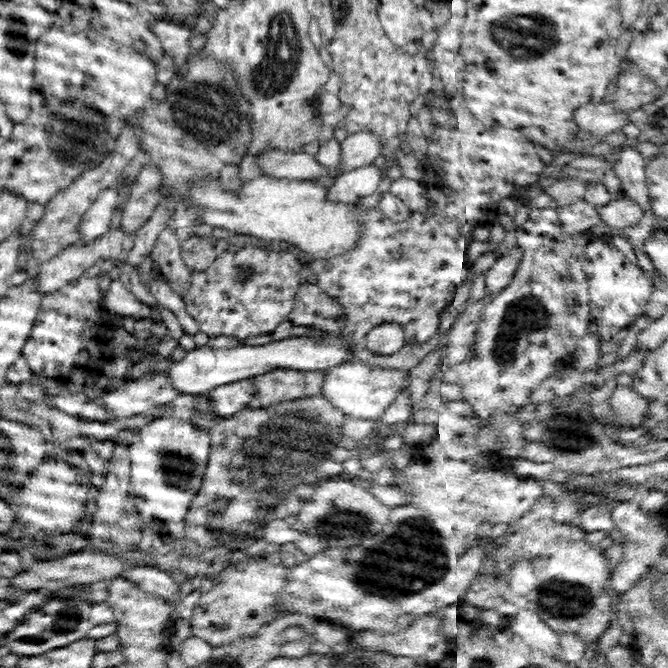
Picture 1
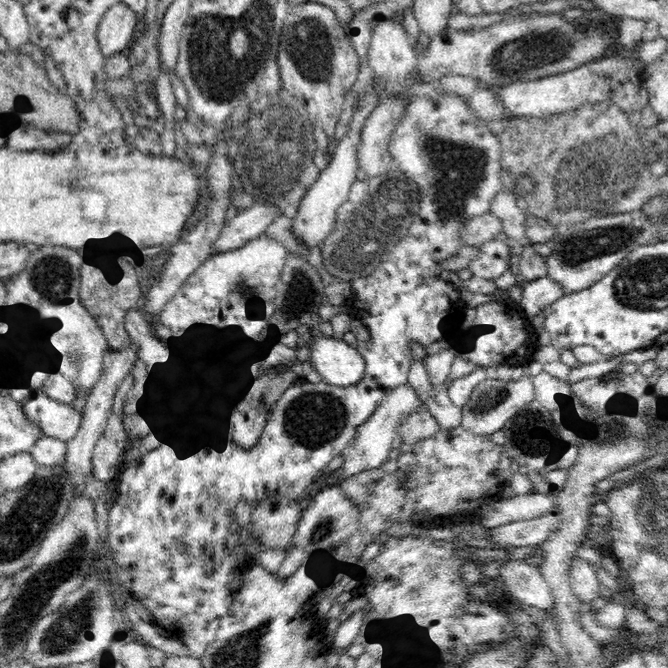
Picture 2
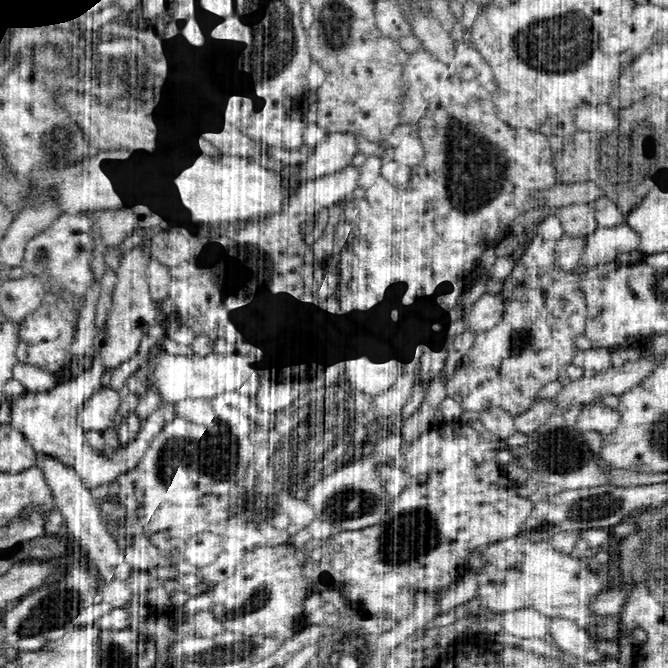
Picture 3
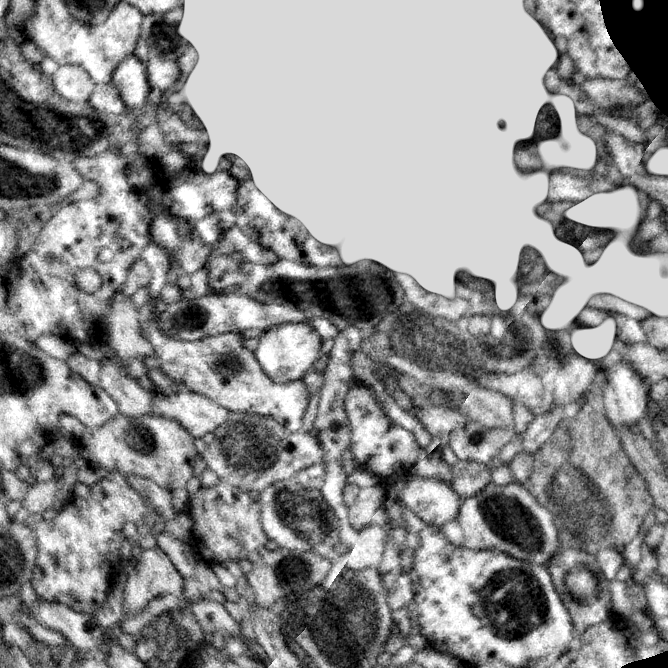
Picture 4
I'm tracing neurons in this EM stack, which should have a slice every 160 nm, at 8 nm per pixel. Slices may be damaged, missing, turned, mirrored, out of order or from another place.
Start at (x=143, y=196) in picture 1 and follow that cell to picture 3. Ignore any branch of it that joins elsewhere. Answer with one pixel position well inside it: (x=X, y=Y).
(x=114, y=225)

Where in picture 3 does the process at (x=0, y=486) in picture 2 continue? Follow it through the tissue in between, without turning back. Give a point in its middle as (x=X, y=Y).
(x=3, y=448)

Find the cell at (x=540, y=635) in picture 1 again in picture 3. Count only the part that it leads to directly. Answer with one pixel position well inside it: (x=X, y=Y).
(x=527, y=625)

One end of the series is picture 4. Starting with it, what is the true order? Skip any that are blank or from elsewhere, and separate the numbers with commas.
4, 2, 3, 1

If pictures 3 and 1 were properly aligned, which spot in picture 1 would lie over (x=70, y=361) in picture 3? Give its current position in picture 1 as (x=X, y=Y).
(x=70, y=365)

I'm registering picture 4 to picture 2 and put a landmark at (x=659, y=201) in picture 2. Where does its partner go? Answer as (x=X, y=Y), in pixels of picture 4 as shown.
(x=596, y=580)

